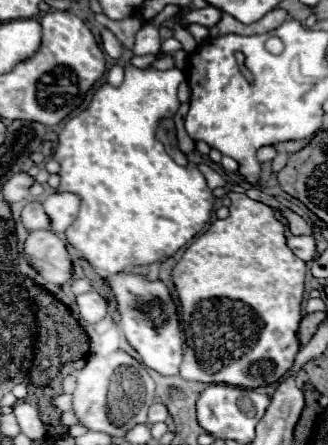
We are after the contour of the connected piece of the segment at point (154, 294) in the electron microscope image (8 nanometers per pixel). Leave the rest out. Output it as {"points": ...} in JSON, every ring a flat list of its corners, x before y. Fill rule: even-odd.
{"points":[[118,273,112,277,106,277,106,283,112,287,120,313,122,313,122,329,126,333,128,343,140,353,140,359,150,369,158,371,160,375,178,375,180,363,182,363,182,333,178,323,176,305,172,303,172,297,162,281,146,281,140,275,132,273],[150,309,158,309,158,315,148,315]]}

